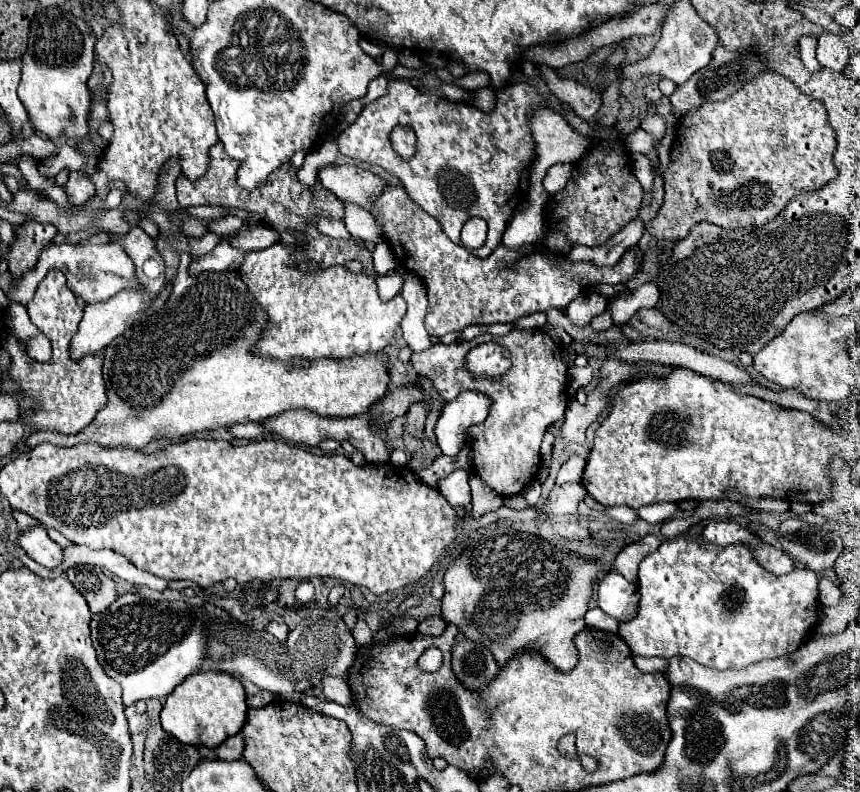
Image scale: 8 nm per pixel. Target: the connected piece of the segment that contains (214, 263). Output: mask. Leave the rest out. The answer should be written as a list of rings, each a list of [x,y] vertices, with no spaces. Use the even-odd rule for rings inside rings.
[[[219,242],[209,254],[205,254],[199,262],[191,264],[191,272],[197,274],[201,270],[209,270],[209,272],[231,272],[235,268],[241,268],[245,262],[247,252],[233,248],[227,242]]]

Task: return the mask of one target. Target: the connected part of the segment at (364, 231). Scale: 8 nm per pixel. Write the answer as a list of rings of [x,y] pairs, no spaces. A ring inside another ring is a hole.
[[[345,202],[343,222],[345,222],[351,236],[357,236],[357,238],[369,240],[369,242],[381,242],[381,234],[377,230],[377,224],[373,222],[371,214],[367,210],[363,210],[361,206],[357,206],[353,202]]]

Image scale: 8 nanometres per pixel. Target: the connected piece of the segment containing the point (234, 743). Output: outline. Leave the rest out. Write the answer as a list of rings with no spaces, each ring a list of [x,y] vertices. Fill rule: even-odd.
[[[241,734],[229,736],[219,748],[215,748],[215,752],[217,752],[219,760],[227,760],[227,762],[241,760],[241,754],[243,754],[243,738],[241,738]]]

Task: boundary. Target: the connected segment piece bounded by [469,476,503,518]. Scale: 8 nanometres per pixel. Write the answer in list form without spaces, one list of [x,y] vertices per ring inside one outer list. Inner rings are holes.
[[[471,476],[469,484],[471,484],[471,494],[473,494],[471,514],[475,518],[481,518],[487,512],[495,512],[503,506],[503,498],[499,494],[493,494],[493,490],[485,482],[481,482],[477,476]]]

